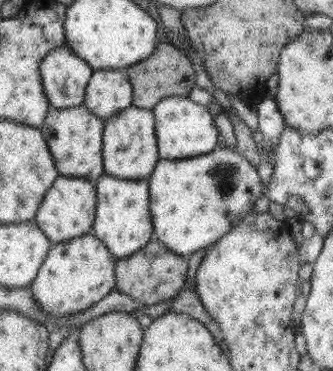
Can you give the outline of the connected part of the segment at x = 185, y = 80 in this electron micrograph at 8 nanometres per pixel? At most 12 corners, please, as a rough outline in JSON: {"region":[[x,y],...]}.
{"region":[[156,43],[148,59],[124,69],[132,105],[152,110],[163,98],[188,97],[191,61]]}

